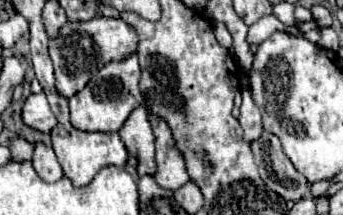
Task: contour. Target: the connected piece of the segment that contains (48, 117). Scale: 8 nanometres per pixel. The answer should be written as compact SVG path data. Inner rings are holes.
M45 93L29 95L25 105L23 105L21 117L23 117L25 125L29 125L31 129L37 129L41 133L49 133L57 125L57 119L55 119L55 115L49 109Z

